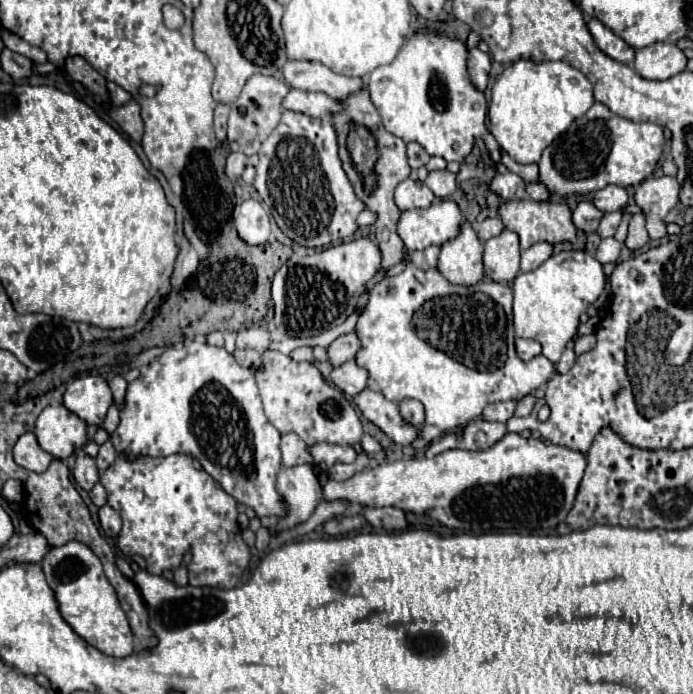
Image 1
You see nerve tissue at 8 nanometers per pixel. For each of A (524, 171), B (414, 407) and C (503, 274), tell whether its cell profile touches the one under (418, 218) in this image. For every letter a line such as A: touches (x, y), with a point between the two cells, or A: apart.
A: apart
B: apart
C: apart

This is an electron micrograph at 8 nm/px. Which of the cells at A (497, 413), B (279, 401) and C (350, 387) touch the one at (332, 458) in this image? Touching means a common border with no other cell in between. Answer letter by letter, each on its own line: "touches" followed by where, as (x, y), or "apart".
A: apart
B: touches (333, 443)
C: apart

